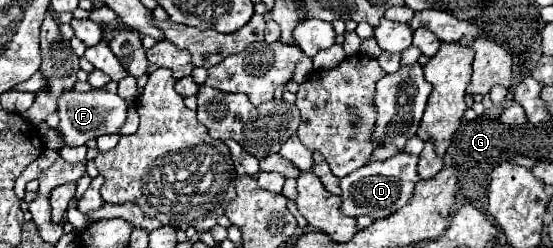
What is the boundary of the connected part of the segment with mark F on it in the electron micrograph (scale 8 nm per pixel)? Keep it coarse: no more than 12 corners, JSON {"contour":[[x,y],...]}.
{"contour":[[117,94],[59,96],[63,146],[119,132],[127,104]]}

